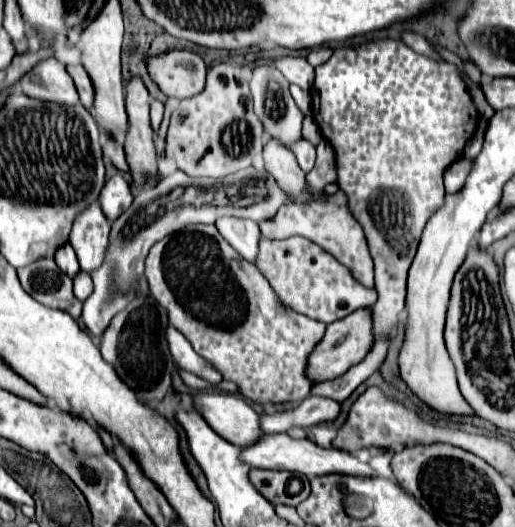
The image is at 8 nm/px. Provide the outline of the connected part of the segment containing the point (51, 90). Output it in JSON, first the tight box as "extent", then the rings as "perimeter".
{"extent":[19,58,79,106],"perimeter":[[[55,58],[41,60],[19,80],[19,88],[25,96],[43,102],[57,102],[67,106],[75,106],[79,102],[75,82],[67,74],[67,68]]]}

